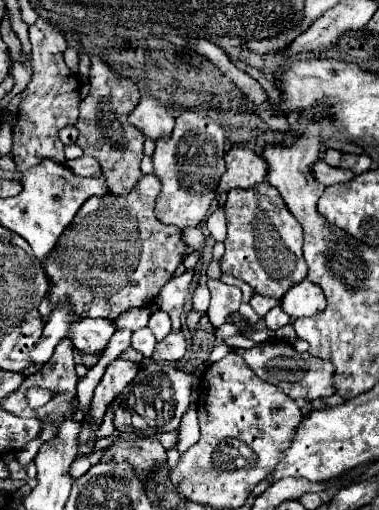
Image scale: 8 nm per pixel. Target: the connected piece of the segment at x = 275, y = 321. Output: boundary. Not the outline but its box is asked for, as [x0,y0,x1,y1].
[263,306,291,330]

